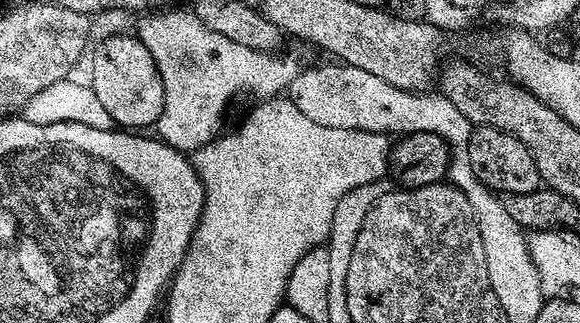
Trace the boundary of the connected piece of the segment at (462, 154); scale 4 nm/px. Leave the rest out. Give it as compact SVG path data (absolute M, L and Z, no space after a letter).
M331 63L310 69L303 68L288 88L288 97L293 104L318 125L334 129L356 129L385 135L403 135L412 132L430 132L444 138L450 147L450 165L447 180L459 191L472 199L477 228L494 235L498 227L502 231L517 231L519 224L508 217L505 202L489 187L483 185L472 171L468 161L467 145L474 132L474 125L441 92L406 91L388 85L380 77L348 66L343 63Z

